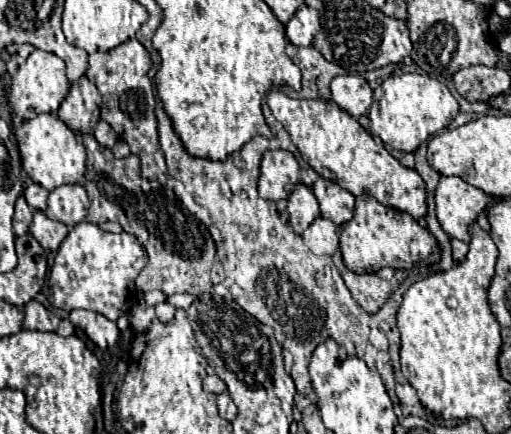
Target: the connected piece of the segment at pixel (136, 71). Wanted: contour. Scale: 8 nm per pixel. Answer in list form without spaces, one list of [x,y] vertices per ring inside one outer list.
[[[129,38],[127,42],[119,44],[109,52],[97,52],[89,56],[87,78],[97,84],[99,94],[103,96],[101,104],[101,118],[111,124],[119,140],[125,140],[131,146],[131,152],[141,158],[141,174],[145,178],[153,178],[161,184],[167,182],[167,166],[165,156],[159,148],[157,138],[157,118],[155,118],[155,94],[151,80],[147,76],[151,68],[149,52],[137,38]]]

